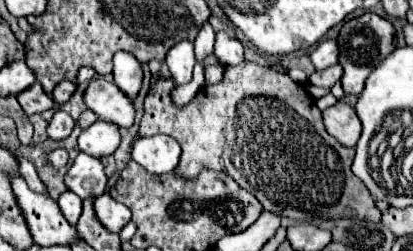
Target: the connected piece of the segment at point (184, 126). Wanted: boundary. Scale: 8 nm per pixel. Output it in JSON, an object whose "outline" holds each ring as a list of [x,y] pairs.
{"outline":[[[241,62],[229,66],[223,80],[215,86],[205,86],[197,96],[183,108],[171,104],[169,92],[175,82],[171,78],[159,78],[145,98],[145,114],[139,124],[139,136],[167,134],[179,142],[183,148],[179,168],[175,168],[181,178],[195,180],[203,170],[227,172],[241,188],[249,190],[263,206],[265,212],[277,216],[287,216],[297,222],[315,220],[335,220],[335,218],[361,218],[367,222],[381,222],[381,212],[377,210],[367,186],[351,172],[355,158],[355,148],[345,148],[323,128],[321,110],[309,92],[295,84],[287,74],[271,68],[261,68],[253,62]]]}

